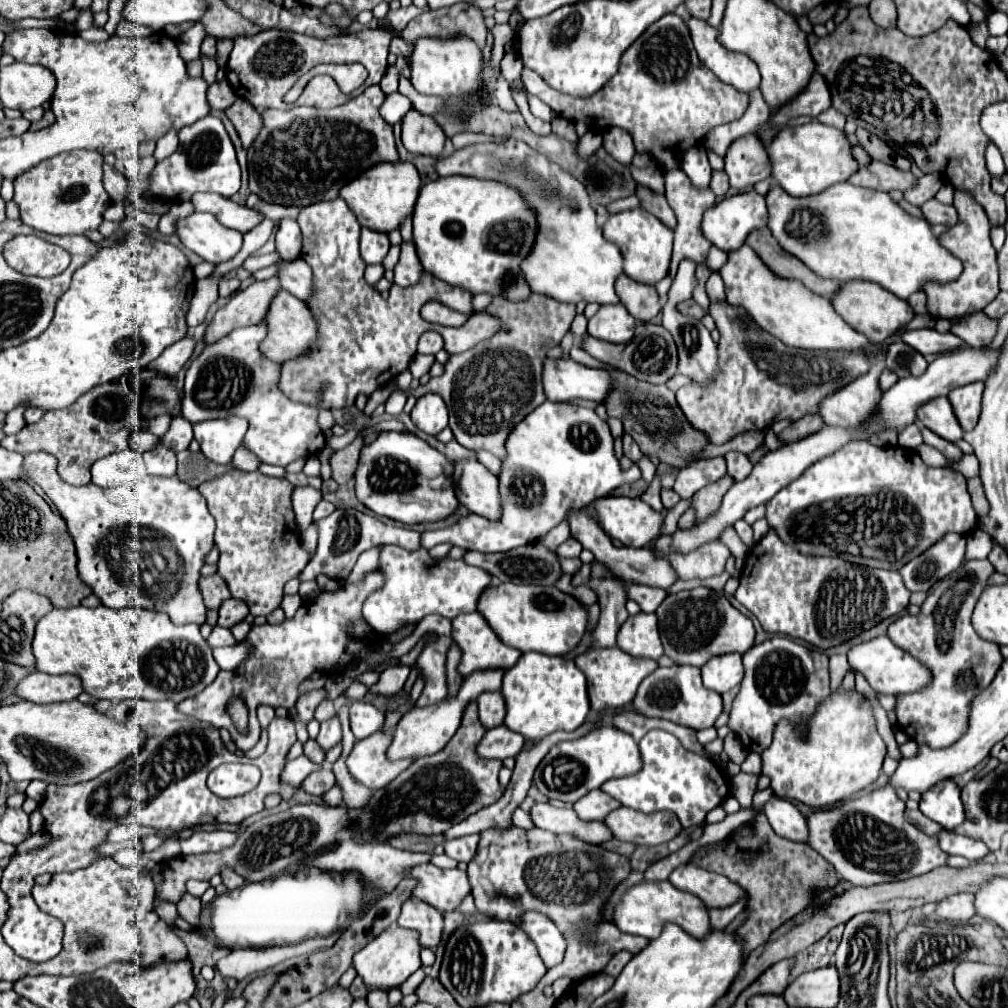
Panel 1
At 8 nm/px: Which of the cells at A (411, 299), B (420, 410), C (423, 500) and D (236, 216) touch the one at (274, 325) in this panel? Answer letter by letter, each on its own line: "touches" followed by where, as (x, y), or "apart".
A: touches (317, 335)
B: apart
C: apart
D: apart

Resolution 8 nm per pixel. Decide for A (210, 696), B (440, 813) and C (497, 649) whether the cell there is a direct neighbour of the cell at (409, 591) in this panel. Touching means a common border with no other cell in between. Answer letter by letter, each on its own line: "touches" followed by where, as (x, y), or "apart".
A: touches (367, 597)
B: apart
C: touches (463, 613)

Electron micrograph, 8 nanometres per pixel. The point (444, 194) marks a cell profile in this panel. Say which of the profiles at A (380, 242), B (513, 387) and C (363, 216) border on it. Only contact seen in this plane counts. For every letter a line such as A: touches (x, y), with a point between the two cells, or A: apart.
A: apart
B: touches (510, 299)
C: touches (415, 200)

